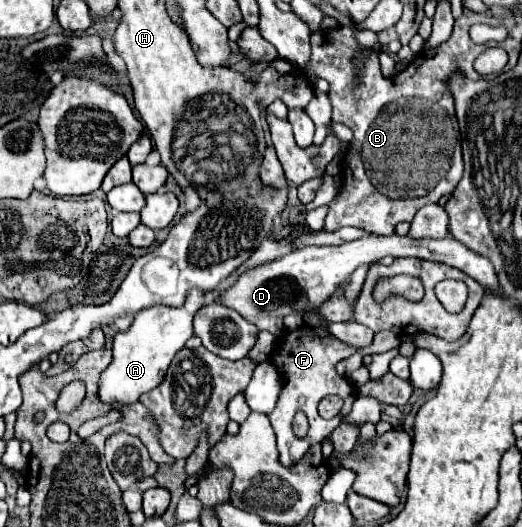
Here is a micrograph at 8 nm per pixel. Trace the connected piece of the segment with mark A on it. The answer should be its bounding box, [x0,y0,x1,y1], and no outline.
[100,290,208,404]

